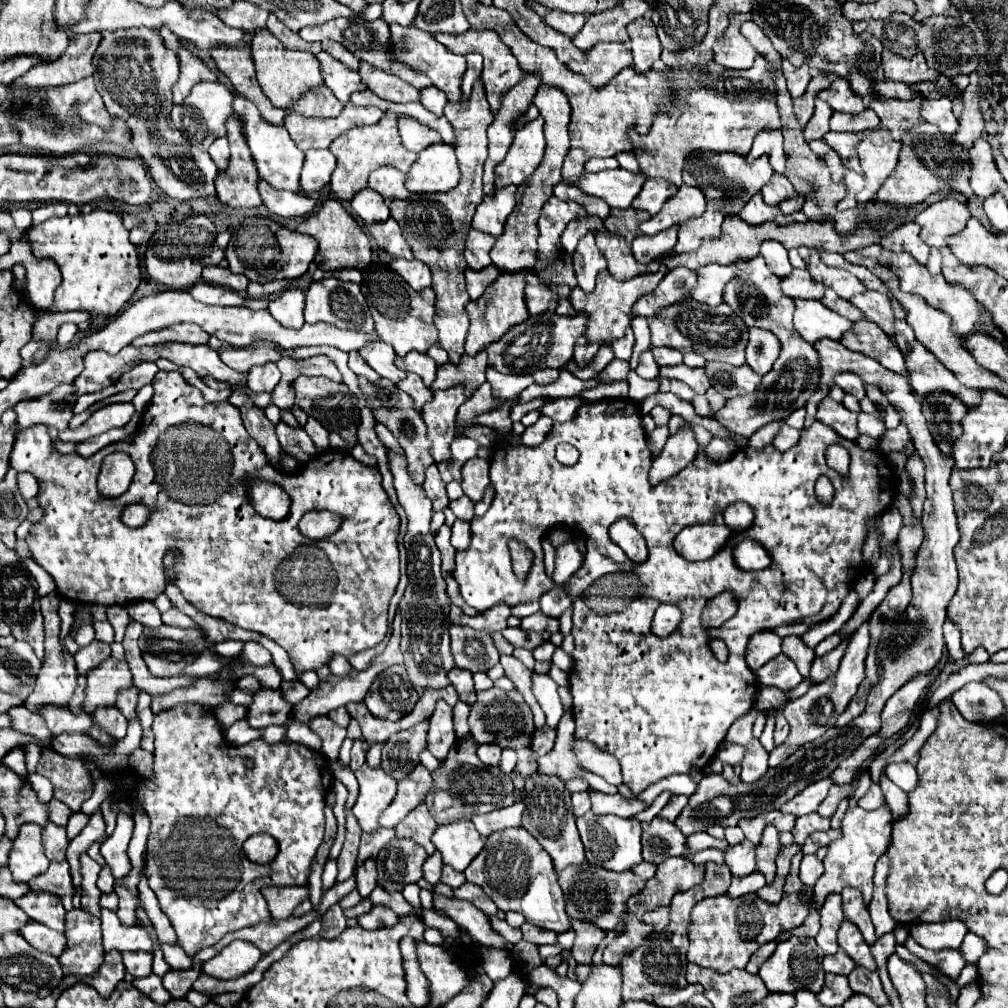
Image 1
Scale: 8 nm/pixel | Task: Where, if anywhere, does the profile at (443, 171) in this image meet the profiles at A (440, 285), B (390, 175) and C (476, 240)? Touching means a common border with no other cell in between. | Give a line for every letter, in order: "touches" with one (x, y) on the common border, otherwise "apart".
A: touches (452, 187)
B: touches (405, 184)
C: apart

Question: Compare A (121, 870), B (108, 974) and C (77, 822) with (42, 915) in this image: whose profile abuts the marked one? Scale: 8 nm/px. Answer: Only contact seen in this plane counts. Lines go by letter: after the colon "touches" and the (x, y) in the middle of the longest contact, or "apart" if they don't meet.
A: apart
B: apart
C: apart

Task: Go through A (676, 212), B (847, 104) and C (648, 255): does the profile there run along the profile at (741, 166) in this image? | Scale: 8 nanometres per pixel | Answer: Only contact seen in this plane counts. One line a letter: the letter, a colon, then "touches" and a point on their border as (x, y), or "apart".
A: touches (704, 198)
B: apart
C: touches (676, 238)

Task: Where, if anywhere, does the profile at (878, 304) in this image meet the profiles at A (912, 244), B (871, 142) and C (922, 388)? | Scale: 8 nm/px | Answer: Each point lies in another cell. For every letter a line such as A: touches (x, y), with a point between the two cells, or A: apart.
A: apart
B: apart
C: touches (892, 327)

